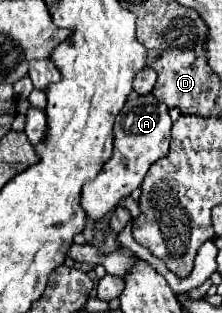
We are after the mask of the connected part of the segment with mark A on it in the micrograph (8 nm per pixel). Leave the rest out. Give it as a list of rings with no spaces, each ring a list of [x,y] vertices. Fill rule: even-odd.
[[[140,95],[136,101],[126,101],[126,105],[116,115],[112,157],[104,163],[98,177],[82,187],[80,207],[92,221],[98,221],[104,215],[112,213],[122,199],[130,197],[132,191],[142,185],[142,179],[150,165],[168,155],[170,129],[172,119],[168,115],[168,107],[156,101],[152,95]]]

